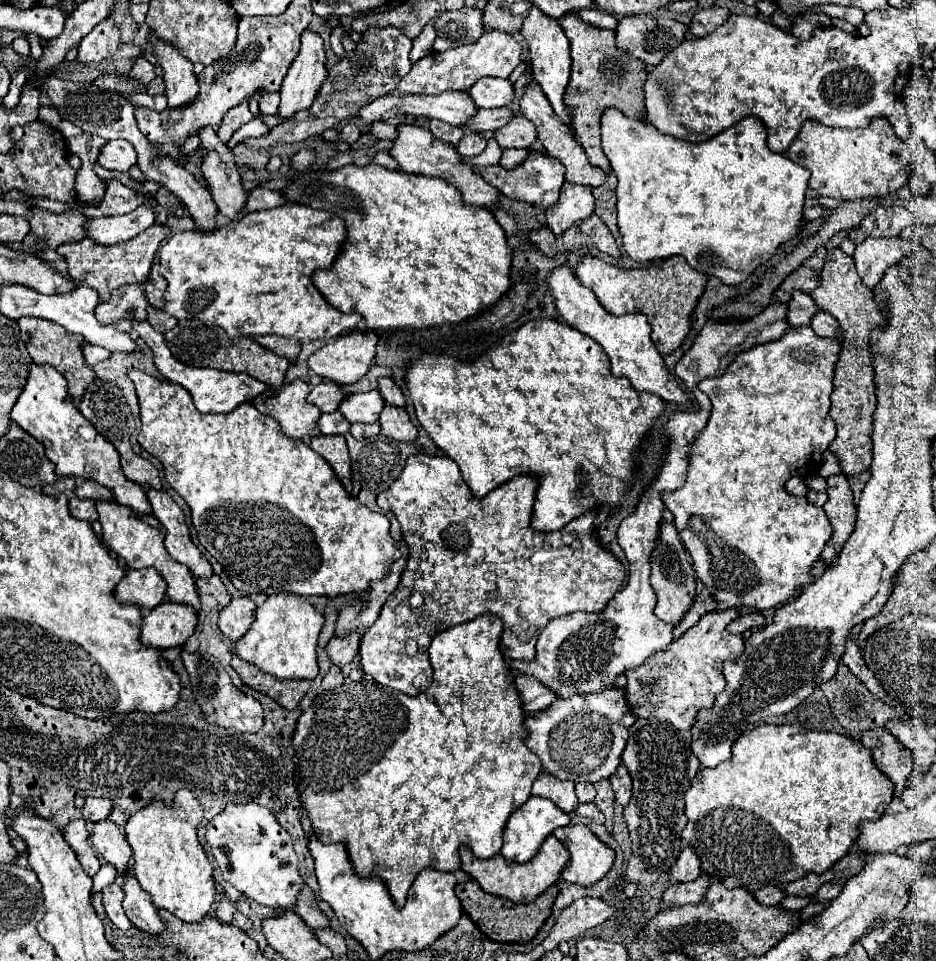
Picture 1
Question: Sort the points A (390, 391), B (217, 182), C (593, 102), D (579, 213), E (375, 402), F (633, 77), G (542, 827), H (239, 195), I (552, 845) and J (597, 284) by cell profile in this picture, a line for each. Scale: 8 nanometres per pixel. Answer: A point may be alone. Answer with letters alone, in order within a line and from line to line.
A
B H
C F
D
E
G
I
J

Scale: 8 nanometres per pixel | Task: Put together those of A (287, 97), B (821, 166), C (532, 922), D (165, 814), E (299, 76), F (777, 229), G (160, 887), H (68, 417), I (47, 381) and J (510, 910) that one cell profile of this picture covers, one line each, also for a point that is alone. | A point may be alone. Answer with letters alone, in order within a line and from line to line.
A E
B
C J
D G
F
H I

